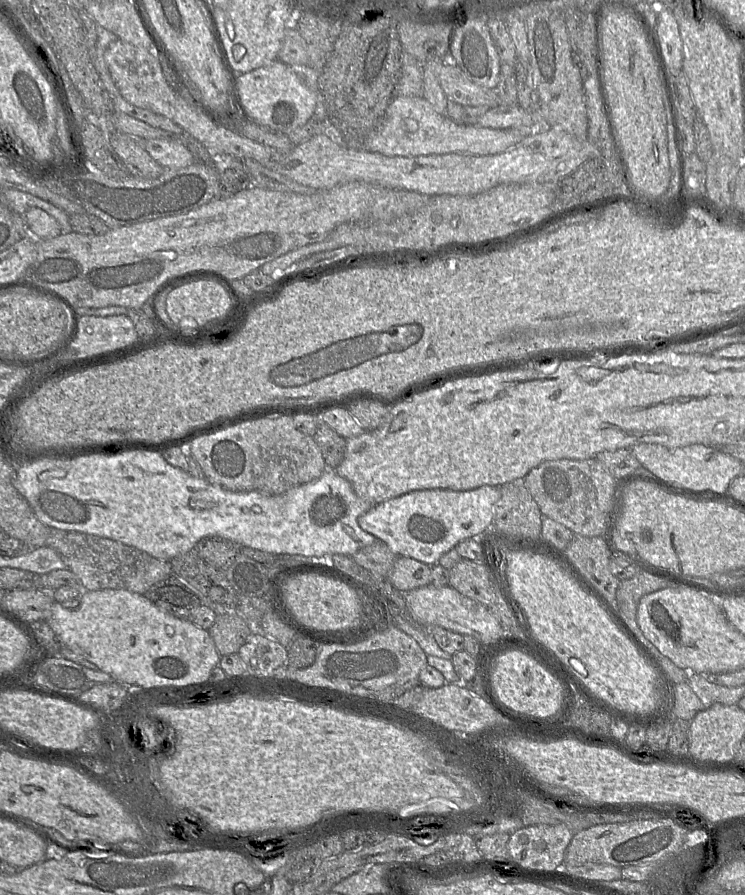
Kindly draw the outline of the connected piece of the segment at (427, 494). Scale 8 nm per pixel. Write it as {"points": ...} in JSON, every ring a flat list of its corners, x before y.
{"points":[[483,485,472,490,416,490,386,500,358,518,359,527,385,543,396,556,434,566,440,557,470,538,488,537,501,487]]}

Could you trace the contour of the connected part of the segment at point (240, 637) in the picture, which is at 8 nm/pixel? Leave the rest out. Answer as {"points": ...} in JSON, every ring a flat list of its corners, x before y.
{"points":[[217,615,208,631,220,656,237,654,251,636,248,624,239,615]]}

